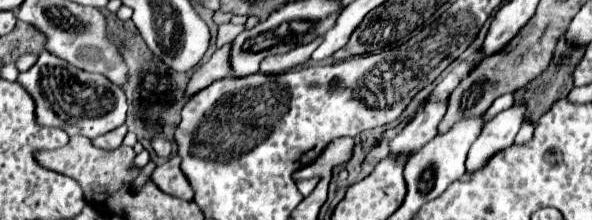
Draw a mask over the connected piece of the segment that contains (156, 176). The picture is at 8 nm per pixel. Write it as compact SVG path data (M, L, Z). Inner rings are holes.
M172 156L162 166L156 166L156 170L152 172L152 182L170 196L176 196L182 200L194 198L192 186L188 186L188 178L180 170L180 156Z

